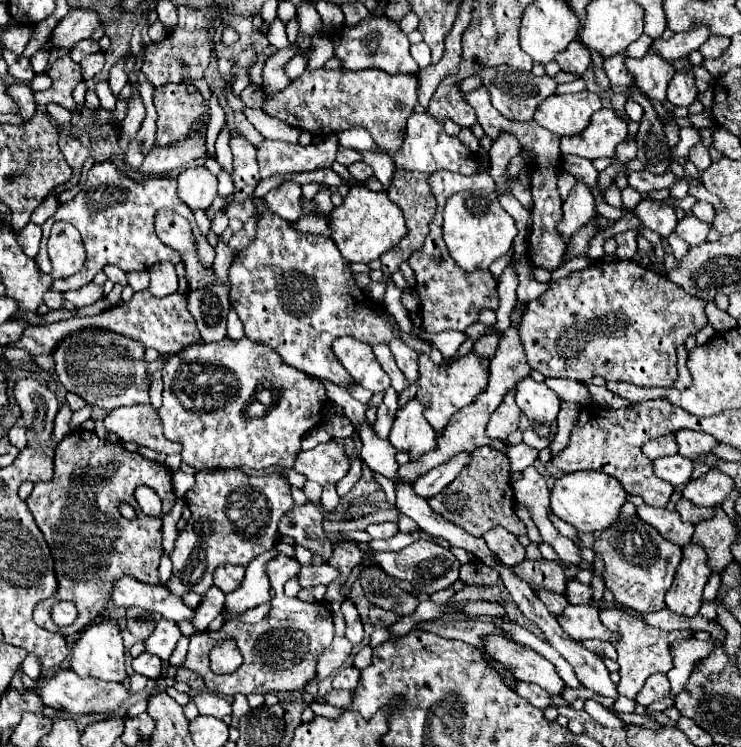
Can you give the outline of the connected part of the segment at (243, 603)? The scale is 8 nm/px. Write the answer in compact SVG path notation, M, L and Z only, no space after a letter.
M278 531L276 535L276 543L272 547L272 551L266 551L264 555L258 555L248 567L246 567L246 577L242 581L242 585L226 595L226 603L224 603L224 611L232 617L242 615L248 609L254 609L262 603L270 601L270 583L268 583L268 573L266 573L266 565L270 559L274 559L278 555L276 545L280 543L282 535Z

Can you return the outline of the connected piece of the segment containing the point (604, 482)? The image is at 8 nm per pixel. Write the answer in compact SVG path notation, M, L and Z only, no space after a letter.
M596 471L566 473L560 479L556 479L550 491L550 509L562 521L570 523L576 531L584 531L584 533L600 533L612 523L616 523L624 501L626 501L626 491L618 483L618 479Z

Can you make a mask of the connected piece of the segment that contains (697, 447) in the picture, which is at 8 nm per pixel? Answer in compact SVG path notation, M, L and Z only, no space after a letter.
M680 429L674 433L678 443L678 453L688 459L698 459L700 455L712 453L712 447L718 445L718 441L708 433L698 433L690 429Z

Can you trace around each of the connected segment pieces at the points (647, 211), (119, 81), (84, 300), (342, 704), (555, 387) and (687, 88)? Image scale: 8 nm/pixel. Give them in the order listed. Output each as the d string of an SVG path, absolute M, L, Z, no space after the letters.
M654 199L640 201L640 205L634 209L634 213L638 215L638 219L642 219L642 223L648 229L660 233L662 237L668 237L676 229L676 223L678 223L674 209L662 201L654 201Z
M128 49L126 51L126 55L110 69L110 77L108 77L108 83L110 83L110 87L112 87L112 93L114 95L118 95L120 91L122 91L122 87L128 83L128 75L126 75L126 71L124 71L124 61L126 61L126 57L128 55L132 55L132 49Z
M88 283L76 291L68 291L64 295L64 299L68 299L74 307L86 307L86 305L92 305L102 299L102 287L96 283Z
M332 689L323 698L331 705L345 709L346 705L352 700L353 691Z
M546 379L546 385L562 399L562 401L574 401L578 405L588 405L590 401L590 391L582 381L574 379Z
M676 73L674 79L670 81L670 87L668 87L668 93L666 93L666 99L676 105L676 107L690 107L692 101L696 99L698 95L698 89L694 85L694 79L692 75L688 73Z

